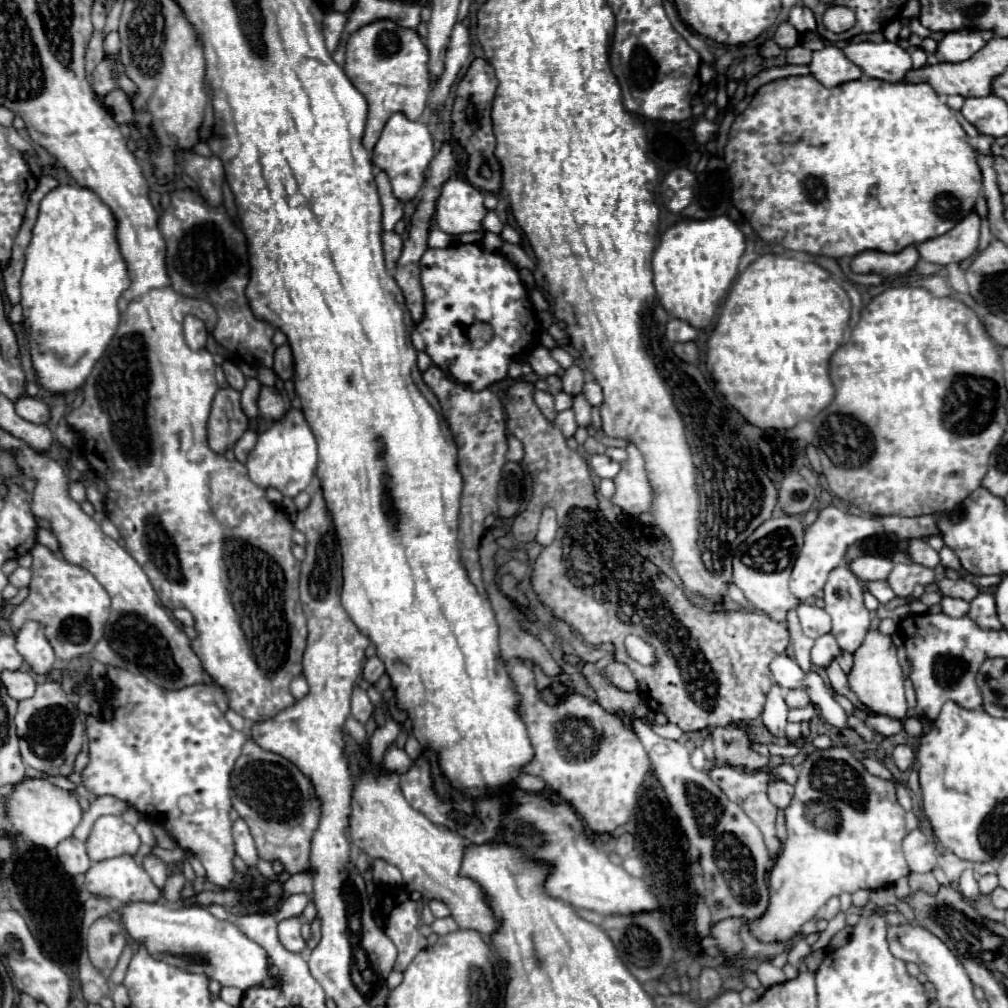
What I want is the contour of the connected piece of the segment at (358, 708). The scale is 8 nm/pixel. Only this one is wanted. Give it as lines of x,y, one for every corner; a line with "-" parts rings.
355,689
353,691
353,699
351,699
351,715
359,721
359,723
367,723
369,717
373,713
373,703
369,701
365,689

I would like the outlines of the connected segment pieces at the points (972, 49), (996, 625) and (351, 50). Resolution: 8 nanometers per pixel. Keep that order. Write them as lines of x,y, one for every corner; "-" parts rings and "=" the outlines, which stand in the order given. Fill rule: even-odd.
969,31
969,33
947,33
937,43
937,51
943,55
943,59
947,63
959,63
959,61
967,61
983,45
985,45
985,41
981,39
981,35
977,31
=
979,593
973,601
971,601
971,609
969,609
969,617
981,627
981,629
1001,629
1001,623
997,619
997,611
995,611
995,599
989,593
=
375,21
361,27
347,39
345,51
345,75
359,89
369,103
367,127
363,135
363,147
373,151
379,133
393,113
403,113
409,121
417,121
427,105
431,93
431,77
427,69
427,47
415,29
399,27
393,21

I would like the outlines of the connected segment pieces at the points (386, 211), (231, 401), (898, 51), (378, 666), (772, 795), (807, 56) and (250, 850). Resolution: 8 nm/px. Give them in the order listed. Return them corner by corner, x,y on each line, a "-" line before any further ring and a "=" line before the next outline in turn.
377,171
375,183
381,197
381,207
383,207
383,231
393,231
395,223
403,217
403,203
393,195
391,183
383,171
=
227,387
219,389
213,399
213,409
209,417
209,447
215,453
225,453
227,447
233,447
243,431
249,427
249,421
239,403
241,393
=
849,43
843,47
845,57
857,65
863,75
883,81
903,81
905,73
913,67
911,57
897,43
=
369,657
363,665
363,679
369,683
375,683
385,673
385,665
379,661
379,657
=
769,781
767,795
773,805
777,805
779,809
785,809
793,797
793,785
789,785
785,781
=
795,45
791,49
787,49
787,63
789,65
809,65
811,61
811,51
801,47
801,45
=
237,819
233,823
233,837
235,837
235,851
237,855
249,865
249,867
257,867
257,849
255,849
255,841
249,833
249,827
243,819

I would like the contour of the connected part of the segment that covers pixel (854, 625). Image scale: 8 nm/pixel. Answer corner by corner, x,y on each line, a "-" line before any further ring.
839,565
829,573
823,593
825,593
823,595
823,601
825,601
823,609
829,613
829,617
833,621
831,633
837,637
837,643
843,651
853,653
863,643
863,637
867,635
869,623
871,623
871,613
863,605
863,587
861,587
859,579
849,571
847,565

